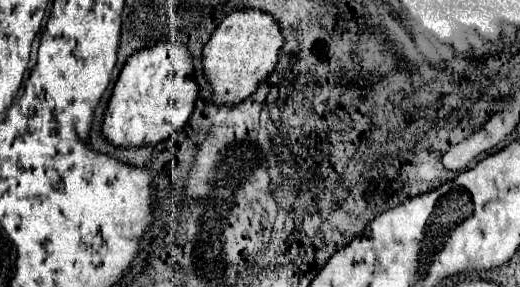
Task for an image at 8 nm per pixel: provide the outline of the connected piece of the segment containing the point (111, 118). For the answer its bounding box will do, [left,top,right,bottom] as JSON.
[103,42,199,146]

